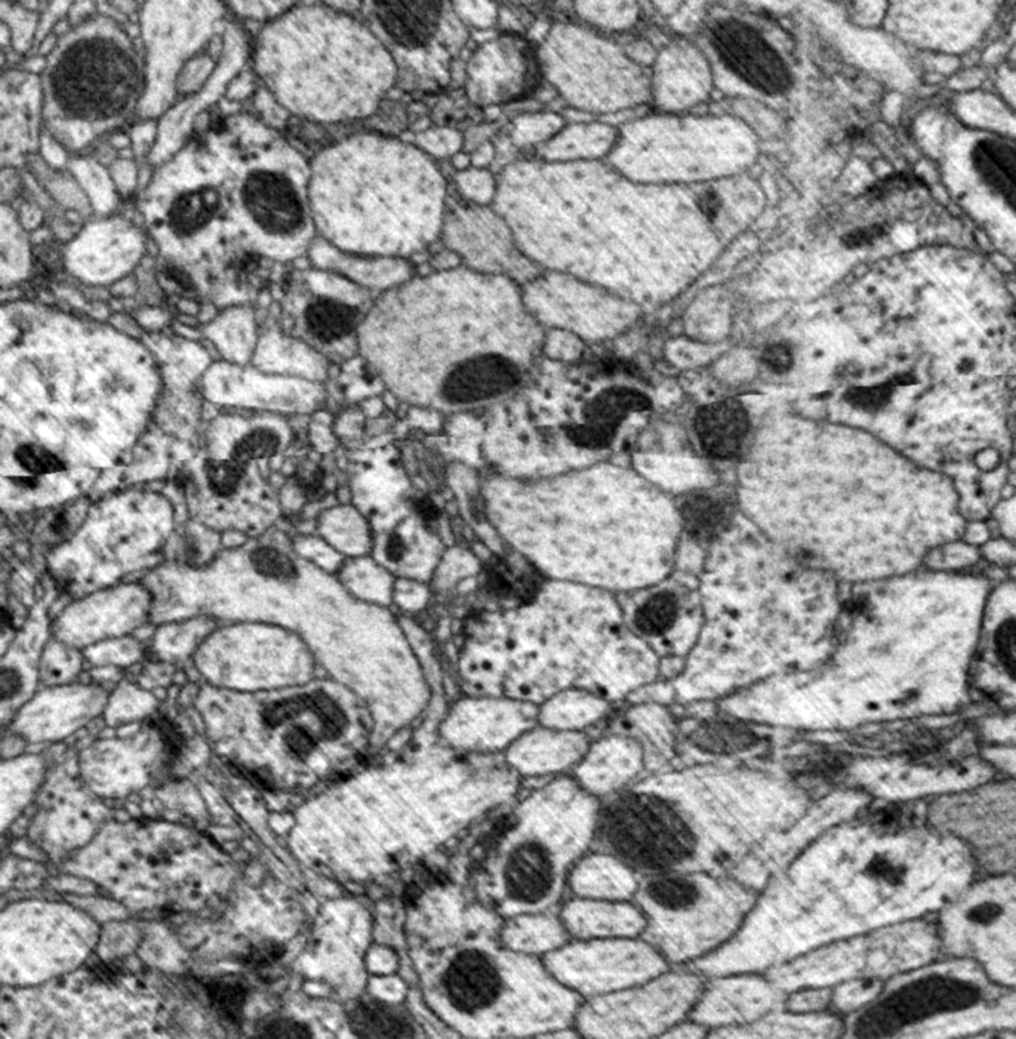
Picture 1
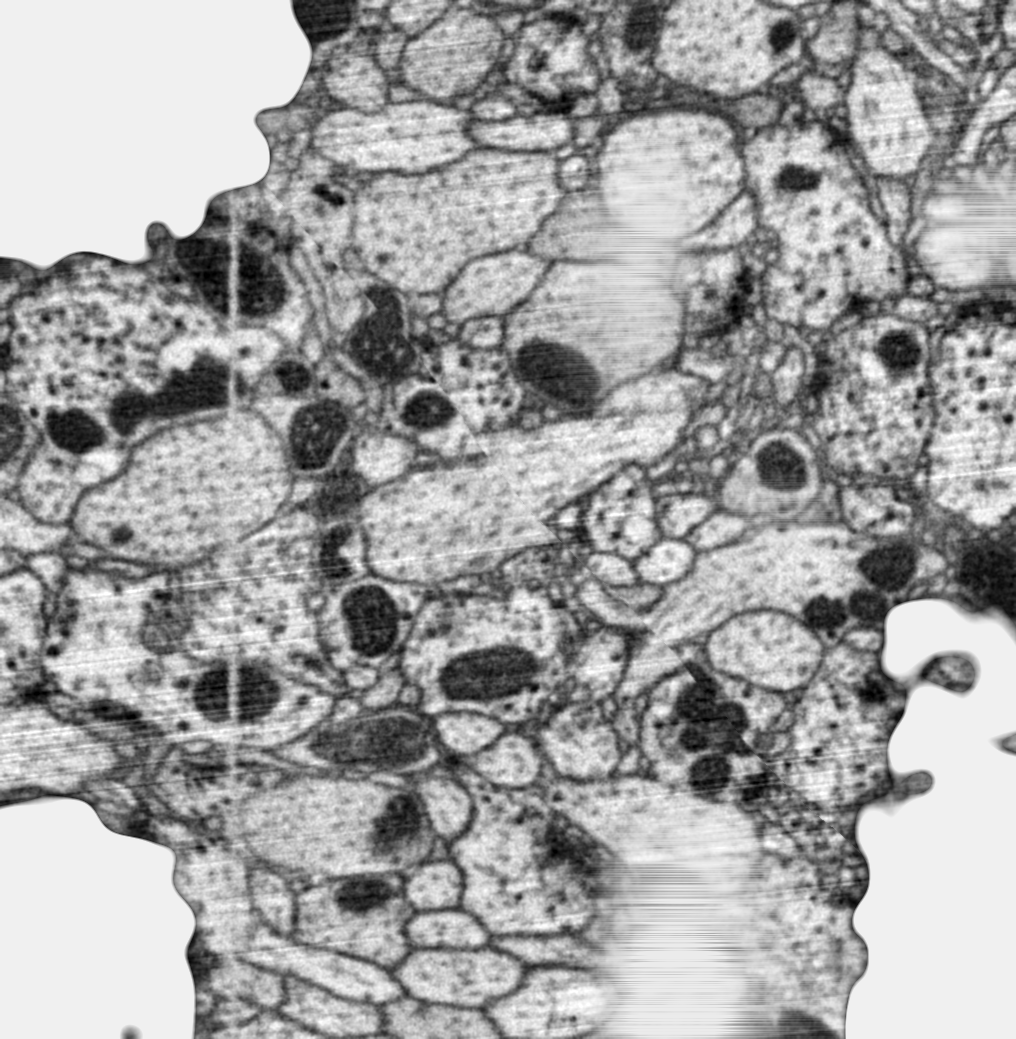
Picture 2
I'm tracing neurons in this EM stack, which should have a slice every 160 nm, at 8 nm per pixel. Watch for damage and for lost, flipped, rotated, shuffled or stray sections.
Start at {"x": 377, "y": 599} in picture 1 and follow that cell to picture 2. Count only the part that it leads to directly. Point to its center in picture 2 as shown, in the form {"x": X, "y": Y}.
{"x": 669, "y": 560}

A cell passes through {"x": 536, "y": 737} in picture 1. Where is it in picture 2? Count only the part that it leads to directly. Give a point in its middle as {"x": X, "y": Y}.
{"x": 513, "y": 762}

